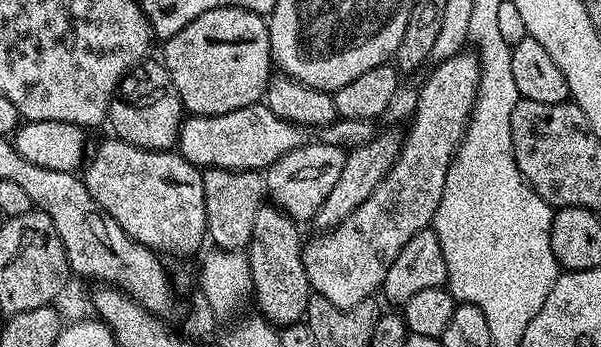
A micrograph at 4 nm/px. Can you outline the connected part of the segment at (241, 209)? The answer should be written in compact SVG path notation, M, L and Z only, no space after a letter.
M207 168L202 172L204 182L204 210L206 211L206 235L217 247L242 250L252 238L252 221L256 219L256 210L264 206L267 199L266 182L263 173L258 170L238 171L235 168Z

